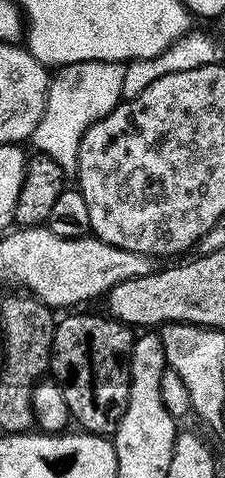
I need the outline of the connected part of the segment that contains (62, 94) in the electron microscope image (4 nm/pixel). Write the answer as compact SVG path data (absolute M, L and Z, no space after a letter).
M75 62L60 68L48 84L45 113L31 138L35 149L52 157L65 173L74 172L79 160L81 137L91 124L105 118L122 100L125 71L124 64L115 62Z

